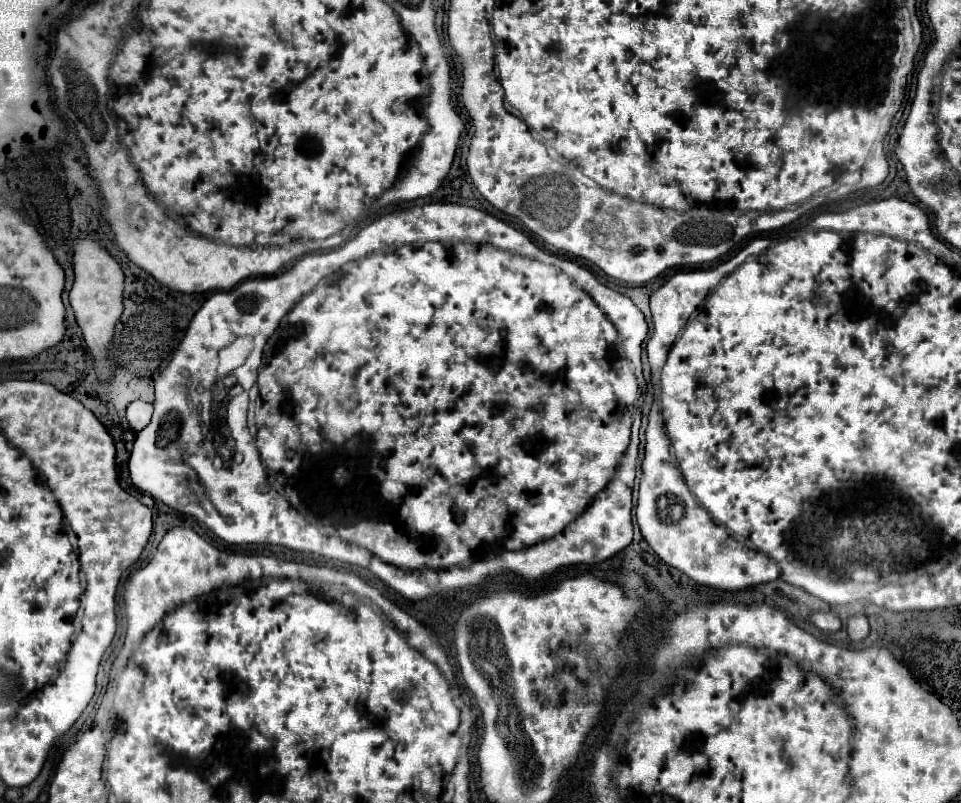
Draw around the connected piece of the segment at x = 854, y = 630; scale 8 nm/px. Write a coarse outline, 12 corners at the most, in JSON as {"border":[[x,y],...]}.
{"border":[[864,614],[848,618],[846,630],[854,642],[868,636],[868,620]]}

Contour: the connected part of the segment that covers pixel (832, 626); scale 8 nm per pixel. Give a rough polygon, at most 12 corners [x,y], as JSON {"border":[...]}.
{"border":[[812,612],[816,628],[836,632],[840,618],[834,612]]}

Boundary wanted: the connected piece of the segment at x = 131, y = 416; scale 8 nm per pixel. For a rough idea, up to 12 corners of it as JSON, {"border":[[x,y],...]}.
{"border":[[134,400],[126,410],[132,430],[152,418],[152,404]]}

